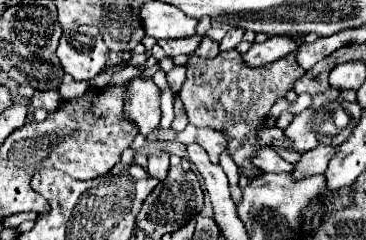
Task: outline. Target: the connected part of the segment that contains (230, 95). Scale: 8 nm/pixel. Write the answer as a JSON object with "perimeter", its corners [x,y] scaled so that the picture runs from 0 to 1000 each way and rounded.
{"perimeter":[[[631,204],[604,213],[582,246],[549,246],[538,229],[522,229],[522,254],[511,271],[511,338],[500,346],[489,396],[511,463],[516,513],[527,513],[533,529],[571,529],[615,554],[631,663],[680,746],[713,729],[713,704],[686,679],[702,638],[691,621],[708,579],[702,554],[713,538],[730,538],[724,504],[751,421],[762,404],[779,404],[779,388],[801,371],[801,346],[822,313],[833,313],[833,288],[822,288],[806,229],[811,221],[779,229],[773,246],[757,246],[724,279],[680,279],[664,254],[664,229],[648,204]]]}

